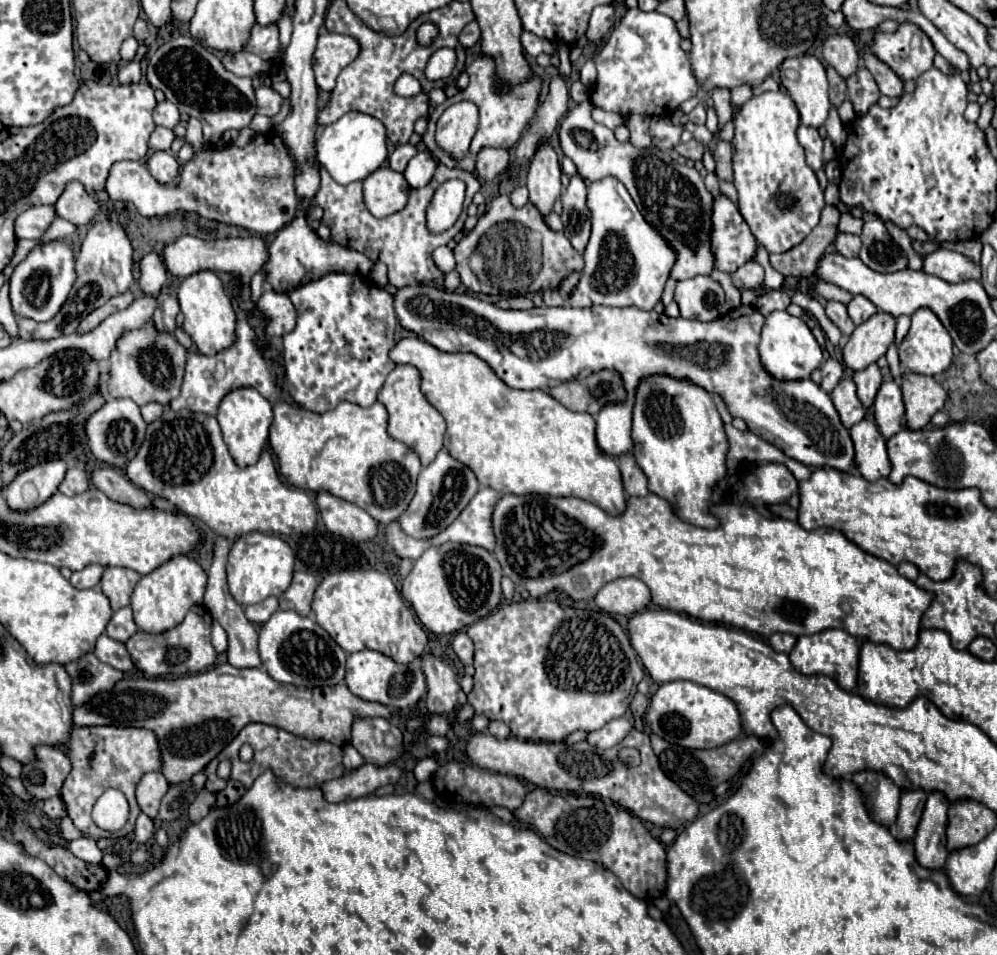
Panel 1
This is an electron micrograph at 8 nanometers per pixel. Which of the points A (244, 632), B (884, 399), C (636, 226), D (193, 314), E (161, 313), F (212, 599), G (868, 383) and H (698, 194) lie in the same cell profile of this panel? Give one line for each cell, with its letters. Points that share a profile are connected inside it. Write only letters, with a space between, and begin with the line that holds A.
A F
B
C
D
E
G
H

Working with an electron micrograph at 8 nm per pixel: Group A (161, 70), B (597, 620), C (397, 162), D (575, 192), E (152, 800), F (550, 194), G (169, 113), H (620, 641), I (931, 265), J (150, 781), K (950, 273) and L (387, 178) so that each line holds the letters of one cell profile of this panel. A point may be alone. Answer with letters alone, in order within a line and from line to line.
A
B H
C
D
E J
F
G
I K
L

